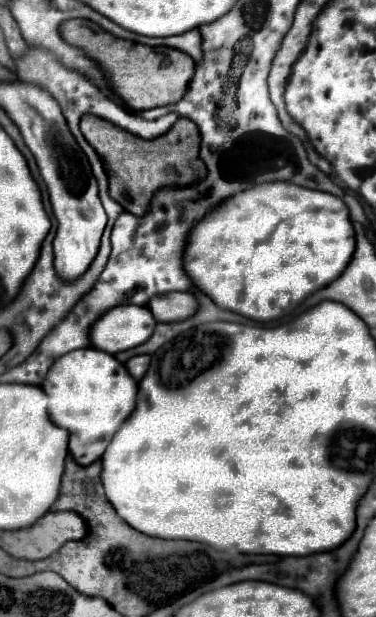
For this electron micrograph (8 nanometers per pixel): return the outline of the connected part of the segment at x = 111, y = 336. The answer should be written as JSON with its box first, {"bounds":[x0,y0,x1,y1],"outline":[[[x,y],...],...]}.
{"bounds":[90,307,156,355],"outline":[[[112,307],[90,329],[90,341],[92,347],[116,355],[146,343],[146,339],[154,333],[154,327],[156,319],[150,315],[148,307]]]}

